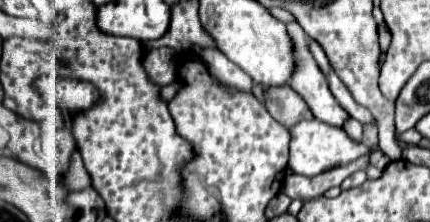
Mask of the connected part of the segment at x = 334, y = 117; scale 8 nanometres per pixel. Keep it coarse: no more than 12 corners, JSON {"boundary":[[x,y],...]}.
{"boundary":[[287,23],[295,69],[289,85],[313,115],[341,127],[349,117],[329,91],[299,23]]}

